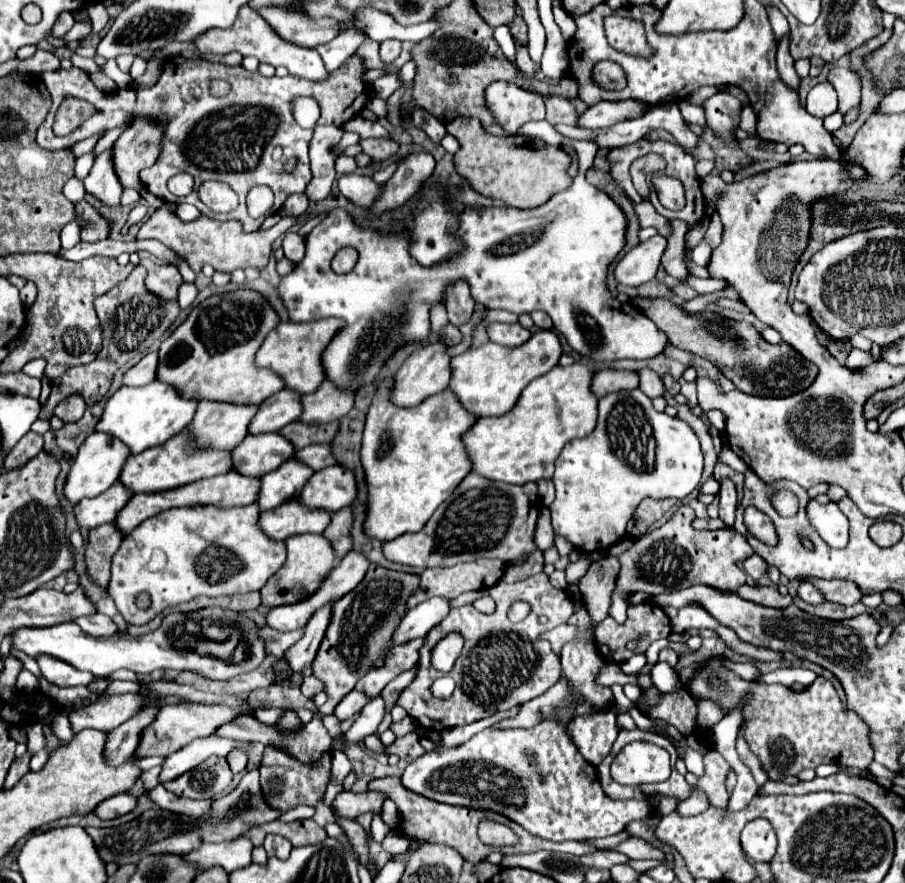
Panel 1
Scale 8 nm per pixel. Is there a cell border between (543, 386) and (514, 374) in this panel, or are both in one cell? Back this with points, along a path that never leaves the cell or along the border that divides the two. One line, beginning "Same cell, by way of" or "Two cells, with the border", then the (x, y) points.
Two cells, with the border (477, 418), (501, 417), (505, 415), (510, 409), (514, 408), (520, 393), (534, 379), (545, 375), (548, 371), (558, 366)

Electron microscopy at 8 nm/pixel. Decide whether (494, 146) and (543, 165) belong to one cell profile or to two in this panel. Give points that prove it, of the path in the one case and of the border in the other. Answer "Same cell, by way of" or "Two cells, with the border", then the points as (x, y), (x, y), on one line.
Same cell, by way of (519, 156)

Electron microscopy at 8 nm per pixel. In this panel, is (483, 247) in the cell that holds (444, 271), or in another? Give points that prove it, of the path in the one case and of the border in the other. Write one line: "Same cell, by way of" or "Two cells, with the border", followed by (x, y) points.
Same cell, by way of (463, 263)

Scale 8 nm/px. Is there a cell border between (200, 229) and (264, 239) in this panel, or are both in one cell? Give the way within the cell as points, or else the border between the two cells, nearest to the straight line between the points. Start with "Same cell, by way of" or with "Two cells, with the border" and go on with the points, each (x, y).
Same cell, by way of (209, 230)

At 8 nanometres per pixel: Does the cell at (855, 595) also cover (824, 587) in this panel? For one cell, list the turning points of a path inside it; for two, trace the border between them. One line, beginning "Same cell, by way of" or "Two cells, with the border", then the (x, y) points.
Same cell, by way of (840, 584)

